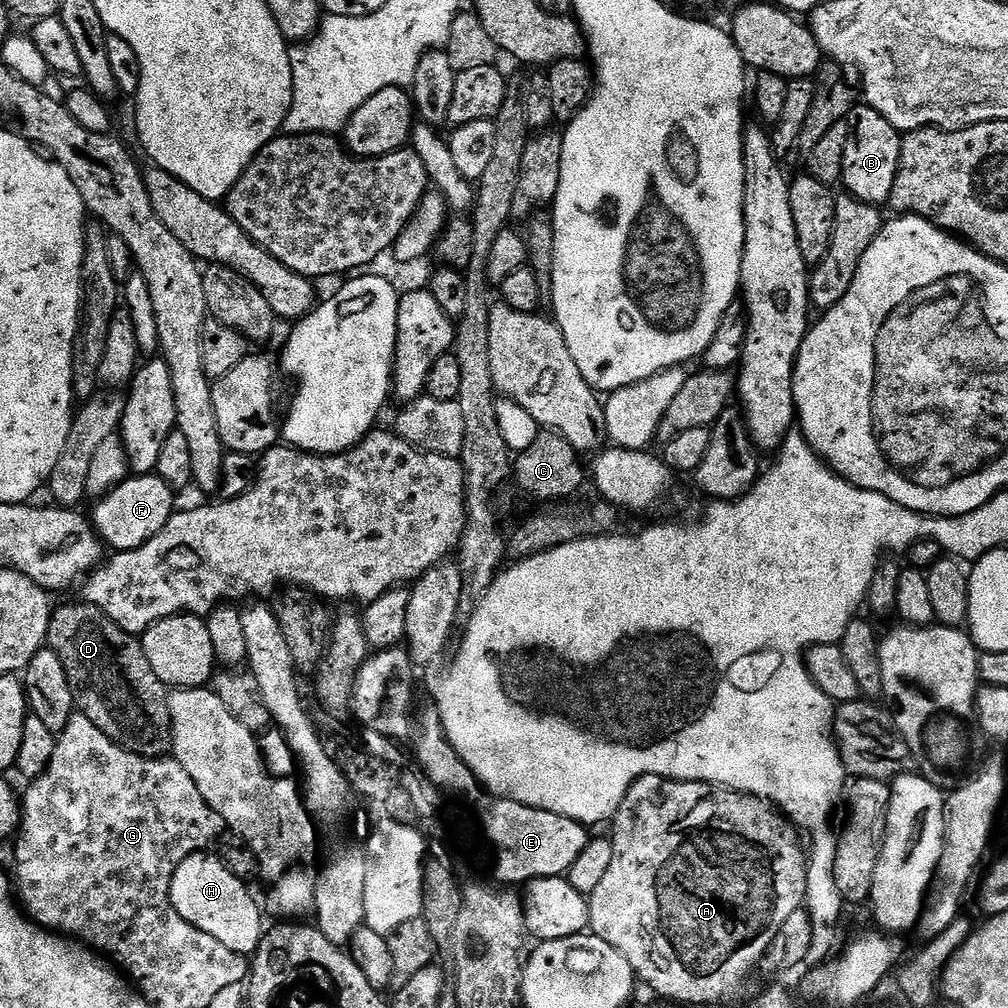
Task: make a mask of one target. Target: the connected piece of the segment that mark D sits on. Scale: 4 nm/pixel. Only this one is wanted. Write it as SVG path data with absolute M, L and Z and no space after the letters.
M87 602L79 603L64 604L61 608L59 605L53 611L50 618L50 626L48 627L48 639L46 641L47 647L51 648L54 654L58 654L58 658L62 660L62 666L66 670L66 678L70 682L72 698L79 715L90 718L90 722L94 722L94 726L98 726L98 730L102 730L102 734L106 734L106 738L110 738L115 744L121 744L123 748L127 748L130 752L137 752L139 756L151 756L153 758L167 757L172 747L172 719L170 718L170 710L168 709L170 692L158 678L158 674L154 674L154 670L150 670L150 662L146 662L143 643L126 630L119 628L110 618L106 618L106 614L102 614L102 610L98 610L94 605Z

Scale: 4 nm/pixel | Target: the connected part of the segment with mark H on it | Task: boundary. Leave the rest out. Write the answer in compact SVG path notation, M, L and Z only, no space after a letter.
M195 852L183 860L172 875L168 899L176 913L190 922L190 926L202 930L202 934L210 934L210 938L218 938L226 950L251 957L266 931L266 924L260 921L261 905L260 908L256 905L247 886L218 857L208 855L212 854Z

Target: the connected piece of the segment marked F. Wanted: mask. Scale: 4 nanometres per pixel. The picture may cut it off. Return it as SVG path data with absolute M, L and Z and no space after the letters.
M133 475L112 489L107 496L101 496L95 501L96 509L90 512L90 523L107 547L109 544L116 552L129 552L146 544L160 533L162 526L166 526L166 522L174 515L172 496L174 490L166 486L160 476Z

